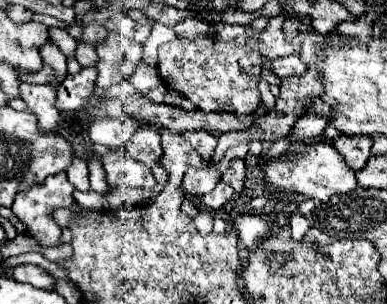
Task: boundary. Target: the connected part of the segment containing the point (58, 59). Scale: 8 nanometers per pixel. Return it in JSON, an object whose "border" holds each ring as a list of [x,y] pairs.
{"border":[[[45,42],[41,48],[39,48],[39,52],[41,52],[41,58],[43,58],[43,64],[45,66],[49,66],[53,72],[55,72],[55,78],[53,78],[53,82],[49,82],[53,88],[57,88],[63,80],[65,80],[65,76],[67,76],[67,68],[65,68],[65,62],[67,62],[67,58],[63,56],[63,52],[57,48],[57,44],[53,44],[53,42]]]}

